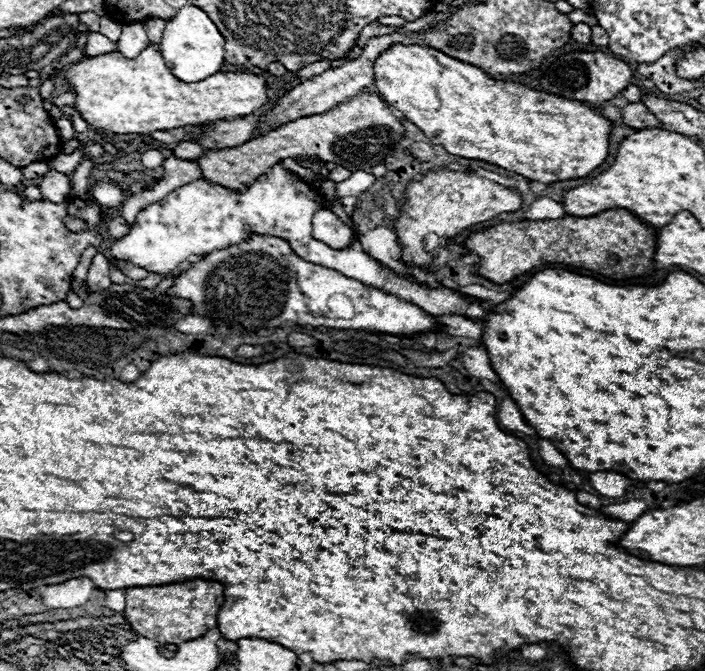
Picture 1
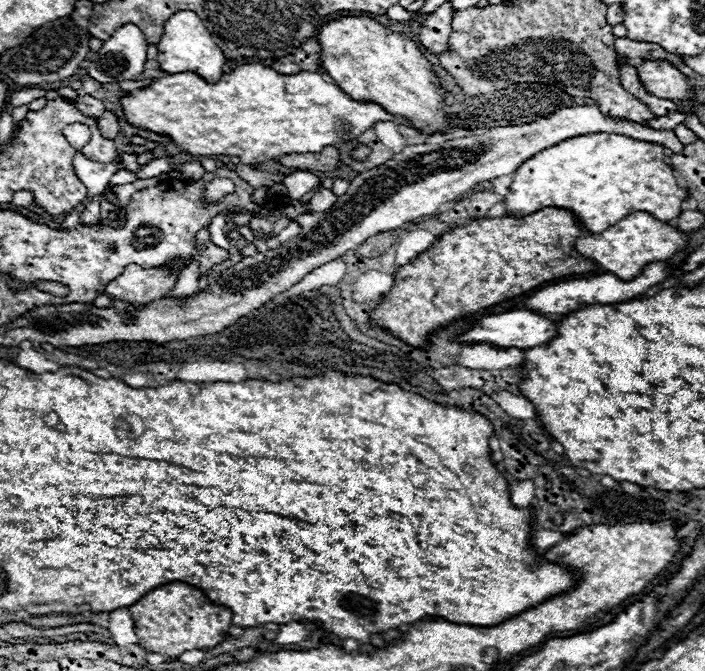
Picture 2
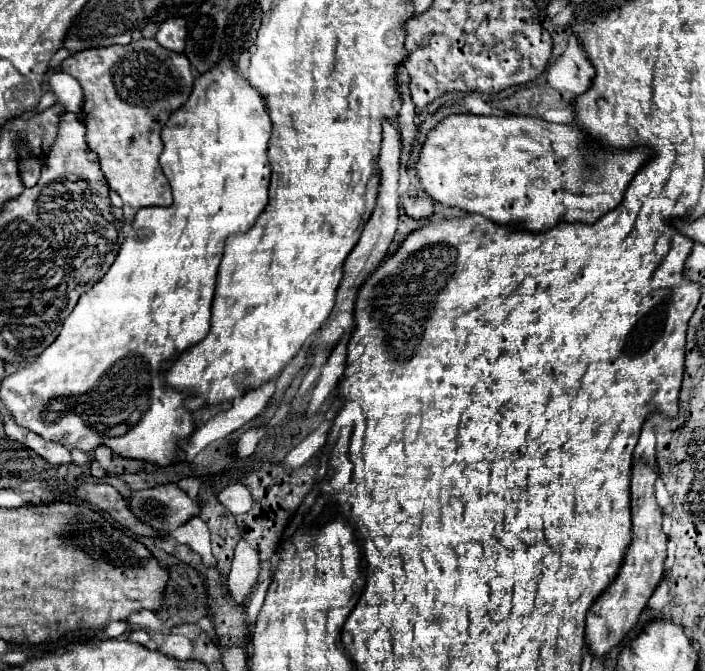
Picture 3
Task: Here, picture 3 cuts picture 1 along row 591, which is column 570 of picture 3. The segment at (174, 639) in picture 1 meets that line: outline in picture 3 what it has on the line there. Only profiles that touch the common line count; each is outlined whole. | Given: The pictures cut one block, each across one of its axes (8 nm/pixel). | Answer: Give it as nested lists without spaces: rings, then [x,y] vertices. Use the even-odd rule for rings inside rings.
[[[450,114],[428,132],[416,160],[416,176],[434,202],[480,214],[512,230],[546,232],[562,222],[596,222],[608,210],[616,208],[626,186],[648,156],[648,148],[624,152],[598,150],[590,146],[588,136],[572,124],[552,124],[532,116]]]

